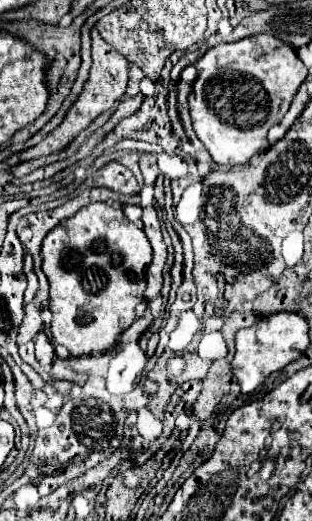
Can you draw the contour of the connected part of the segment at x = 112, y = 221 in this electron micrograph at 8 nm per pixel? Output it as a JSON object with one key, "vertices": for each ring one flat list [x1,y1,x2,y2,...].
{"vertices":[[91,203,47,233,41,247,43,273,51,285,53,341,67,347,71,357,103,353,137,319,135,307,143,301,145,269,151,263,151,245,141,227,129,221,119,203]]}

